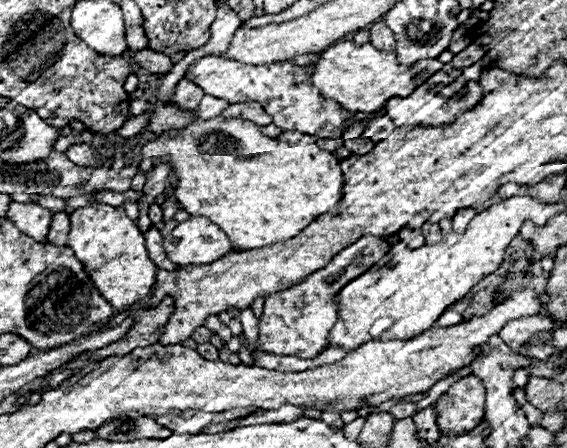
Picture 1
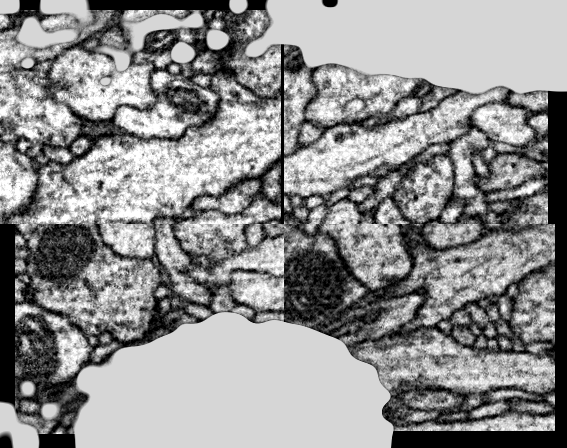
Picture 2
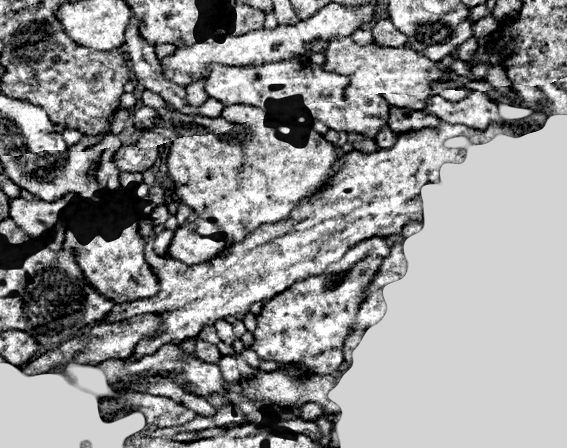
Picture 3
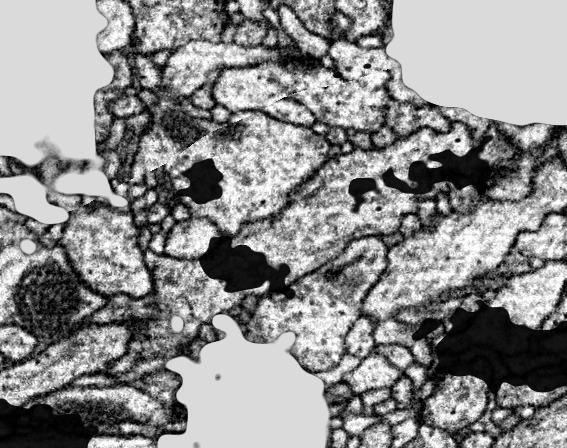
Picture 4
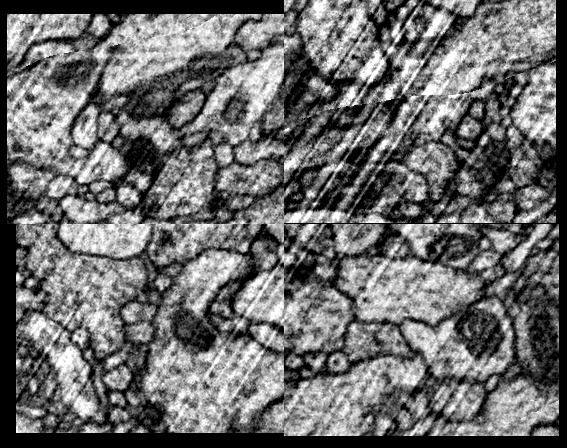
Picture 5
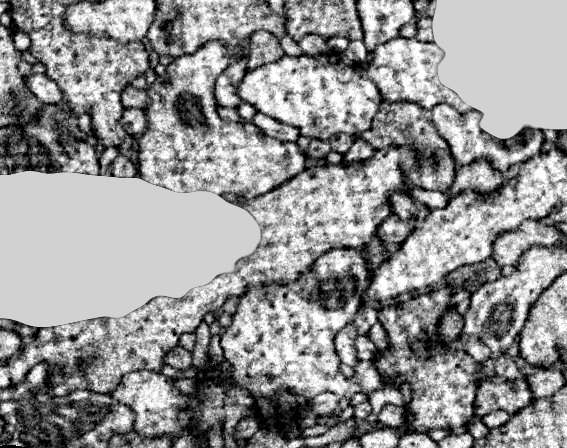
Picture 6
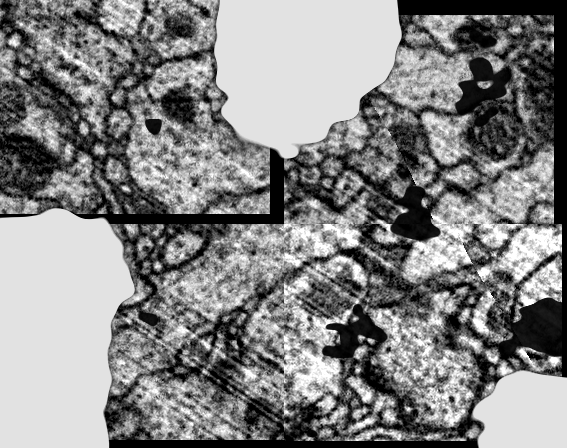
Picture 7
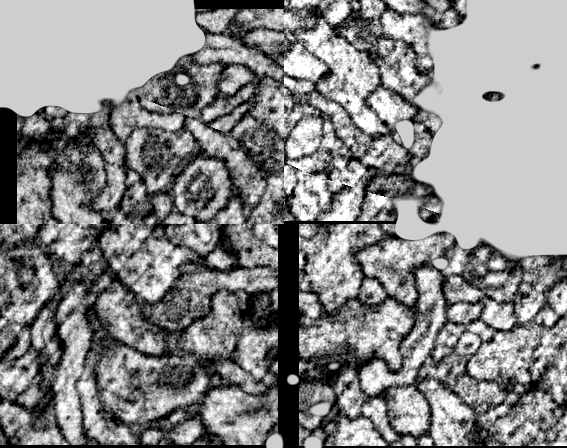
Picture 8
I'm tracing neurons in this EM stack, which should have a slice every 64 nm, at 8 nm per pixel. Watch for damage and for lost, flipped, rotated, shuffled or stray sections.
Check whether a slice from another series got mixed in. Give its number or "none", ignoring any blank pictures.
8

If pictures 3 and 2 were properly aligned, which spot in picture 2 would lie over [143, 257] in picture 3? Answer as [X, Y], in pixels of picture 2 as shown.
[396, 242]

